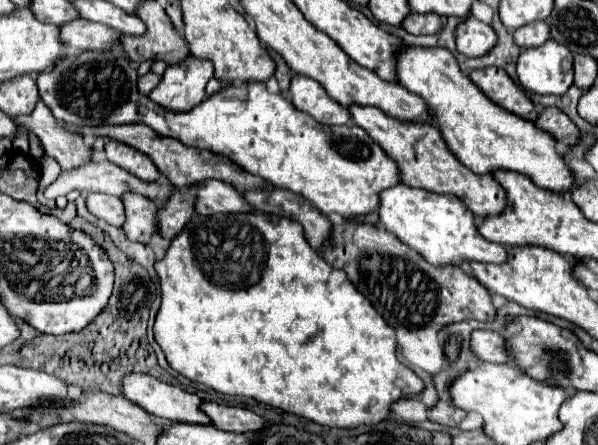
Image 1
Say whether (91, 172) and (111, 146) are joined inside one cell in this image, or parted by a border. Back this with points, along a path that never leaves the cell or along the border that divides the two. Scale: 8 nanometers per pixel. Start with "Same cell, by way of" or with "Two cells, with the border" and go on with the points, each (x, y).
Two cells, with the border (104, 157), (109, 162), (119, 166), (119, 168), (123, 168), (124, 171), (136, 176), (136, 179), (143, 180), (144, 183), (155, 183), (161, 180)

